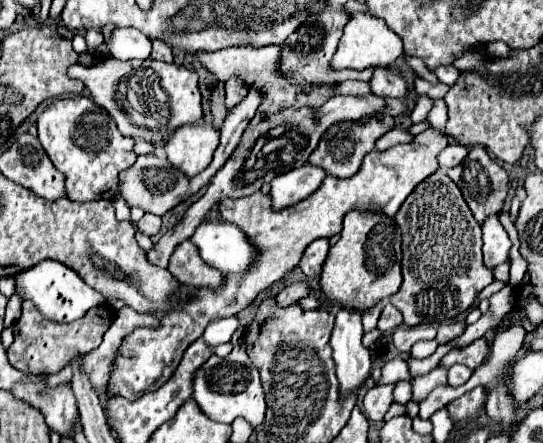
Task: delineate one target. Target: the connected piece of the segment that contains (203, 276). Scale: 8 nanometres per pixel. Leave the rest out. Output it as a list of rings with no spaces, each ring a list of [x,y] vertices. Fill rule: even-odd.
[[[187,239],[170,257],[168,271],[187,287],[217,287],[223,283],[223,275],[205,265],[197,253],[197,247]]]

